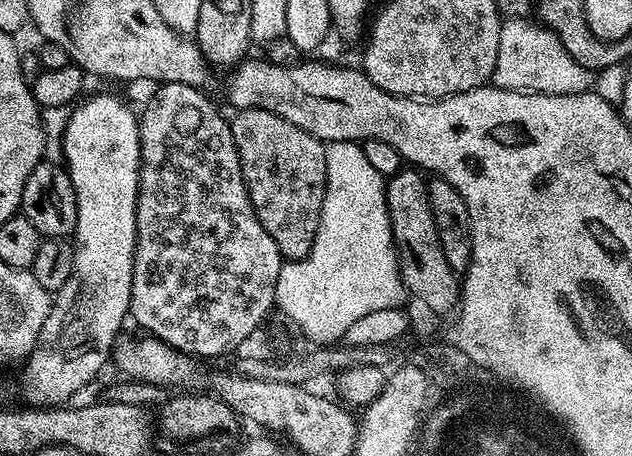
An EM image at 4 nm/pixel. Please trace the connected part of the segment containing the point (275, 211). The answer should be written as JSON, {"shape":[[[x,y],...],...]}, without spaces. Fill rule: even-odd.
{"shape":[[[241,109],[230,118],[231,134],[237,147],[243,178],[261,227],[269,231],[277,251],[286,260],[307,257],[317,235],[325,199],[327,145],[319,138],[293,127],[289,119],[264,109]]]}

